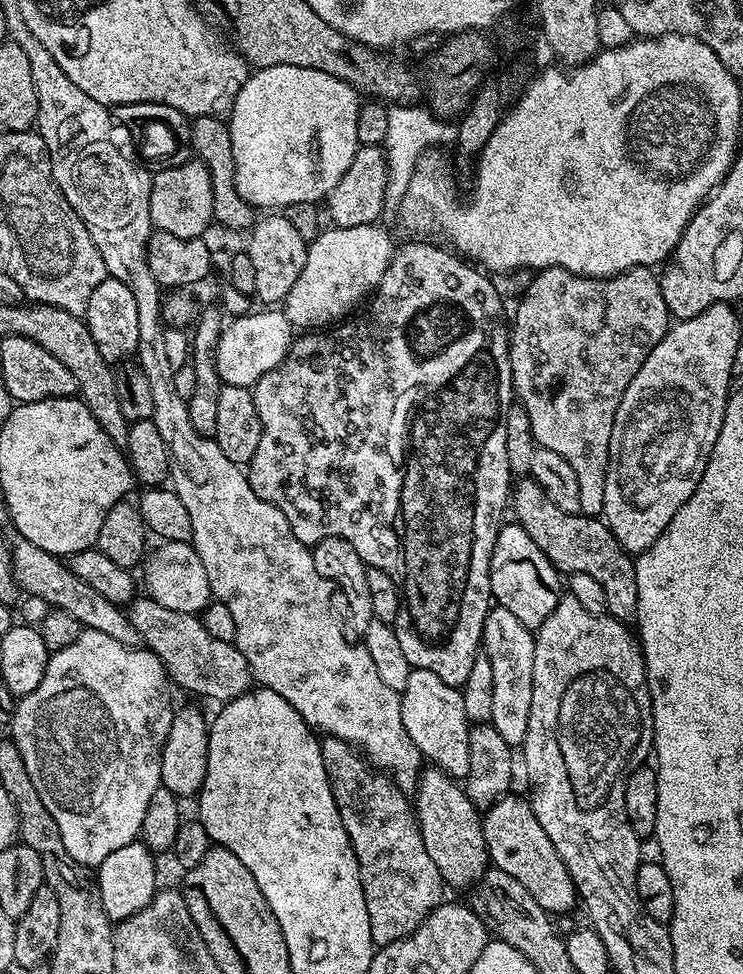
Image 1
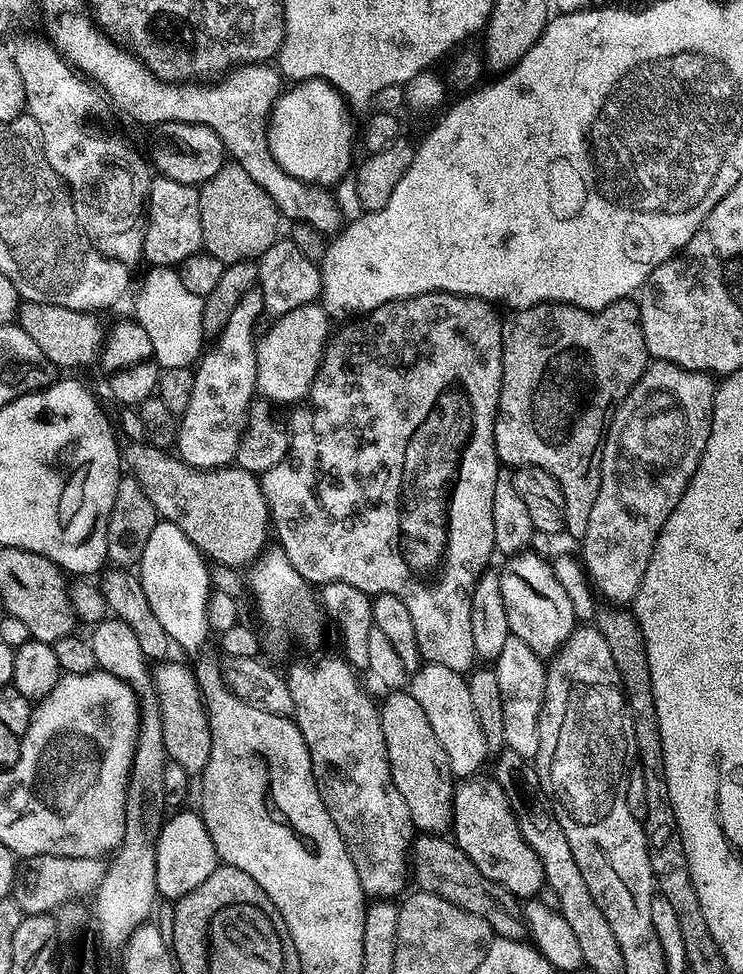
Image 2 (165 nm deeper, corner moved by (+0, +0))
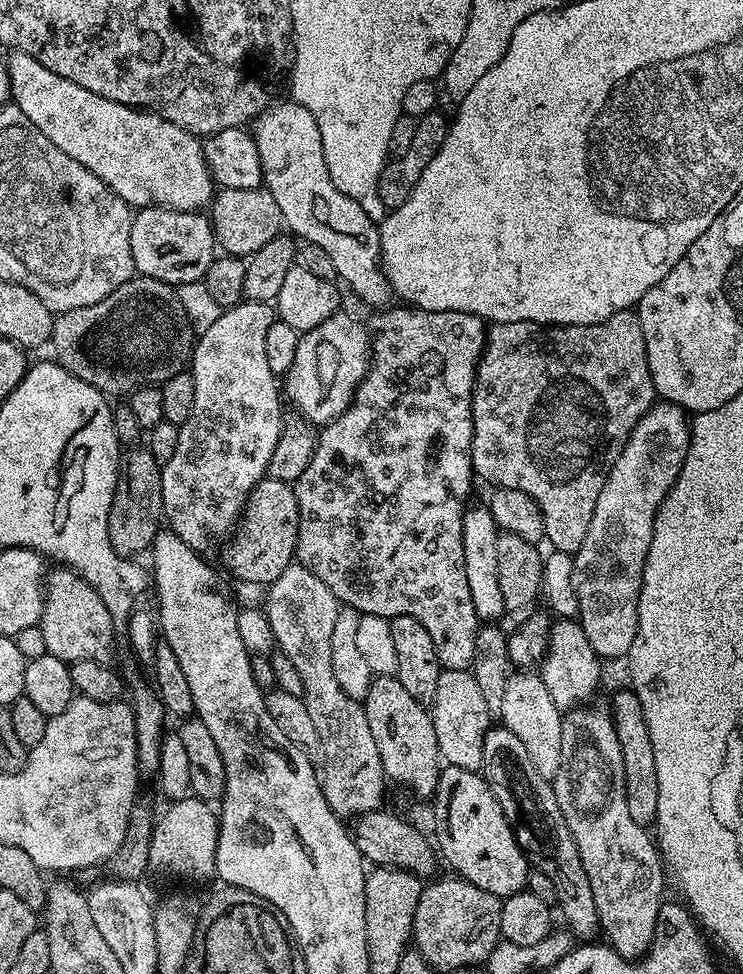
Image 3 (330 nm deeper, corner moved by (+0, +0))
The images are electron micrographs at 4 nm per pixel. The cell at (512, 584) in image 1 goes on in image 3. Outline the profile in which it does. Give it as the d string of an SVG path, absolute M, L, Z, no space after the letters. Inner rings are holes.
M557 619L551 625L547 652L538 664L538 675L550 693L550 698L554 698L554 706L561 710L571 710L587 705L591 701L588 699L595 694L600 684L600 667L600 655L594 646L590 646L590 638L586 638L579 622Z

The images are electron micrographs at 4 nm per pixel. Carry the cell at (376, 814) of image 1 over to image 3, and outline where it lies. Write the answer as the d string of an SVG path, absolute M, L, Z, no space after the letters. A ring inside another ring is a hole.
M293 562L273 584L267 585L268 601L262 604L268 615L270 630L274 630L279 651L286 654L302 678L303 702L306 711L314 722L314 730L320 743L318 752L324 755L324 772L319 773L320 789L324 791L330 810L334 810L341 818L355 818L364 812L375 812L384 800L384 784L386 777L382 758L378 754L378 746L374 743L374 734L370 734L370 725L366 723L364 705L359 700L351 700L342 694L342 686L338 686L338 678L334 678L334 666L330 666L330 634L334 630L334 618L338 618L338 610L342 607L340 601L330 594L330 586L322 582L310 570L306 570L299 562Z

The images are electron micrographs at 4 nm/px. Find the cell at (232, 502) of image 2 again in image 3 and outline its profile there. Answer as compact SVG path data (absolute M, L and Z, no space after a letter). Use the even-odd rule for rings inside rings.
M260 480L244 504L240 533L224 548L225 566L248 584L273 584L296 560L299 521L295 487L281 480Z

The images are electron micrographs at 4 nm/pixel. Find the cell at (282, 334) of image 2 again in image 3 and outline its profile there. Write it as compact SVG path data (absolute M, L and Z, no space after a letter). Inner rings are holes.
M347 310L330 314L326 322L314 330L300 333L294 358L282 380L282 388L293 400L295 411L305 416L313 426L329 424L341 416L354 402L356 387L364 381L370 363L372 341L364 328Z

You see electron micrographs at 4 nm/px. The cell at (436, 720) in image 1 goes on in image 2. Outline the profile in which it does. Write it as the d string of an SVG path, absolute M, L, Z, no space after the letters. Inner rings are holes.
M424 662L411 673L410 691L418 701L418 706L422 706L422 711L426 713L438 742L442 742L442 750L446 750L453 777L467 778L477 775L483 769L480 767L483 766L484 759L489 759L490 753L482 726L478 726L478 717L474 715L467 679L446 666Z

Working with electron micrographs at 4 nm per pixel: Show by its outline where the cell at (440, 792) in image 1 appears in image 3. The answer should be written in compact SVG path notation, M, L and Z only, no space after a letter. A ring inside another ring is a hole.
M378 676L363 700L366 723L382 758L384 775L416 796L435 797L442 771L442 757L438 750L438 738L434 734L432 713L420 704L395 676Z

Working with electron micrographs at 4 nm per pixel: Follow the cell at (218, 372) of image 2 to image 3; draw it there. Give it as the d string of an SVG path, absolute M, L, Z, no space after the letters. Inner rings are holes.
M250 300L235 304L221 311L214 326L199 333L192 350L190 371L194 378L194 410L190 410L188 421L179 425L178 446L170 462L162 465L160 477L163 519L167 527L178 534L186 546L201 554L207 553L207 548L232 523L235 525L241 519L252 488L267 477L270 454L278 444L282 388L277 373L272 372L270 362L266 362L266 338L272 332L273 319L271 303Z

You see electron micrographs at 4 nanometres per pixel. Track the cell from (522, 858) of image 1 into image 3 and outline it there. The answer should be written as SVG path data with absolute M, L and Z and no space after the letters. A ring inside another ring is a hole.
M447 765L441 771L434 803L434 844L439 855L448 859L449 866L456 871L453 873L458 874L459 879L468 880L478 886L478 890L486 890L501 898L525 891L530 873L528 857L518 846L510 822L498 798L494 798L494 790L490 790L479 771L467 772L465 768Z

